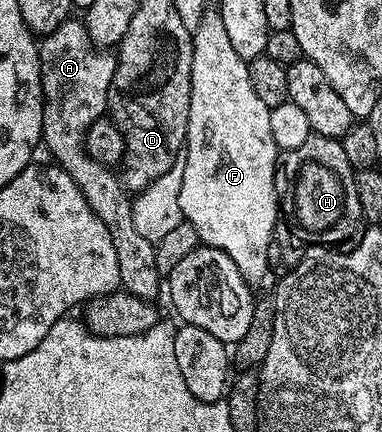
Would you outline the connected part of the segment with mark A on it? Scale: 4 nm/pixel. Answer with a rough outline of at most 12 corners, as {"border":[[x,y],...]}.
{"border":[[75,17],[39,40],[43,146],[118,253],[120,287],[162,295],[132,199],[84,138],[109,110],[115,58]]}

